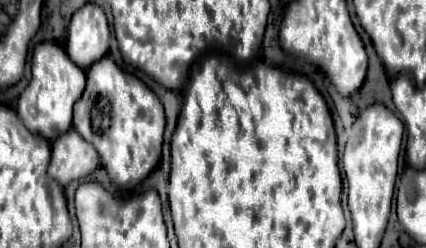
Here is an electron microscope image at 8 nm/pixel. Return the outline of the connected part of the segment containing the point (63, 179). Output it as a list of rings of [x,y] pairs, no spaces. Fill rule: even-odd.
[[[74,128],[52,142],[52,162],[48,166],[48,176],[58,184],[66,186],[72,180],[84,178],[98,166],[98,150],[90,142],[86,142]]]

